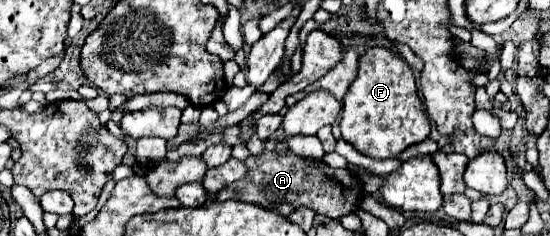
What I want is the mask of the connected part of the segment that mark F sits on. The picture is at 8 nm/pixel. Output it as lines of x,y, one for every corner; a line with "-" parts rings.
383,46
369,48
359,58
357,78
351,82
343,96
341,110
341,134
355,150
371,158
395,158
411,144
423,142
431,124
423,112
423,104
417,94
417,84
411,66
395,52

